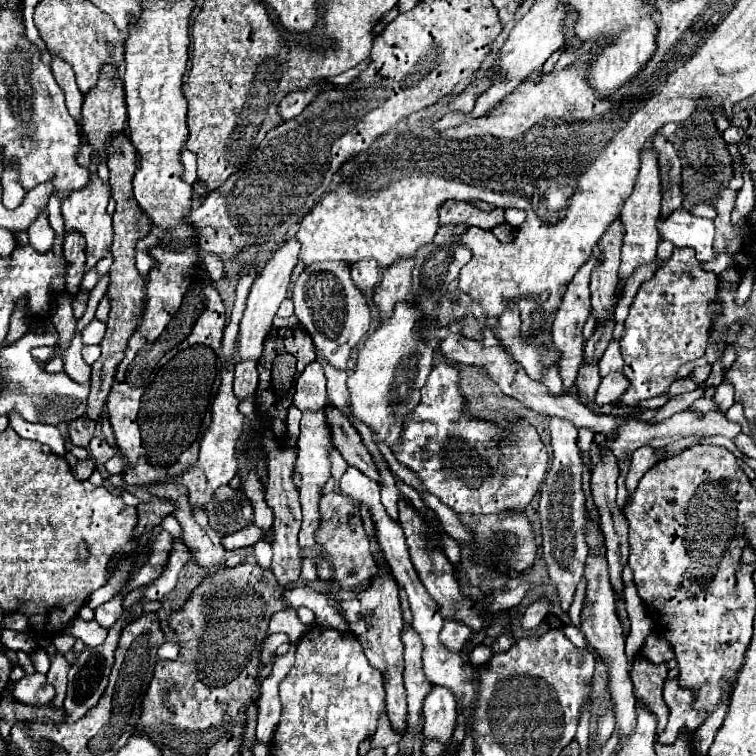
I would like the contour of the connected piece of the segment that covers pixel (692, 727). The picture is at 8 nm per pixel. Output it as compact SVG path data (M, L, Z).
M668 679L664 685L664 701L670 709L670 719L666 729L658 735L658 743L670 745L682 735L688 733L688 739L694 737L698 727L706 721L708 715L702 715L702 711L696 711L694 705L694 691L688 687L678 687L678 679Z

